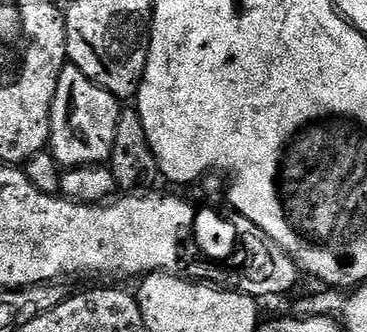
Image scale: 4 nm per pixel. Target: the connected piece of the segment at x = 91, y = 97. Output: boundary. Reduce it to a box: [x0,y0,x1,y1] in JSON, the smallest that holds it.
[48,64,122,168]

